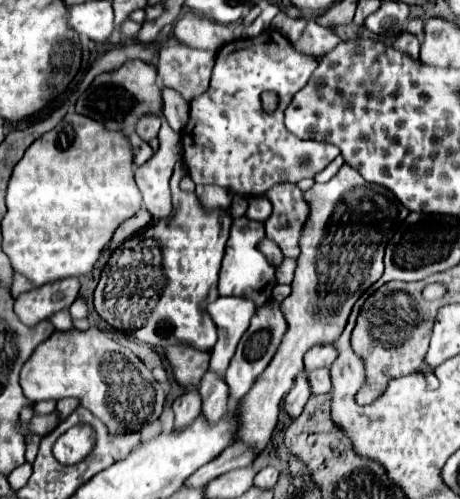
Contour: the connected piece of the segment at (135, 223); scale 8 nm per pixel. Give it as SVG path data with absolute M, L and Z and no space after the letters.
M142 209L140 213L136 213L134 217L131 217L119 225L107 246L116 249L125 241L139 234L140 230L143 231L146 225L150 225L150 223L152 223L152 217L148 215L148 211Z

